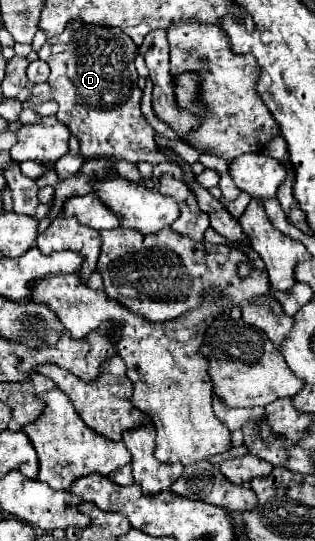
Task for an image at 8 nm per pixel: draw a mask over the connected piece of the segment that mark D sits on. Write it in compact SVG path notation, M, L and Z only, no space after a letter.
M67 24L63 34L53 36L39 50L39 58L49 64L49 86L53 100L59 104L57 120L69 126L71 134L81 144L81 154L109 156L127 162L171 162L165 154L155 150L153 128L141 114L141 96L137 88L135 60L137 46L119 28L103 28L95 24Z

